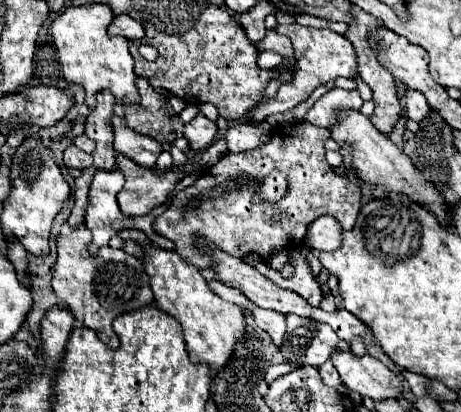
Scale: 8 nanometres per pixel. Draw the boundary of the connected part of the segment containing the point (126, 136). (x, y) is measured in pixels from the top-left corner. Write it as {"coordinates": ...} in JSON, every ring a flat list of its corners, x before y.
{"coordinates":[[113,116,111,126,113,126,113,148,123,154,129,156,131,160,135,160,139,166,145,168,153,168,157,162,157,156,161,152,161,144,157,144,153,138,147,138,145,134,139,134,135,130,131,130,125,122,121,122,123,118]]}

